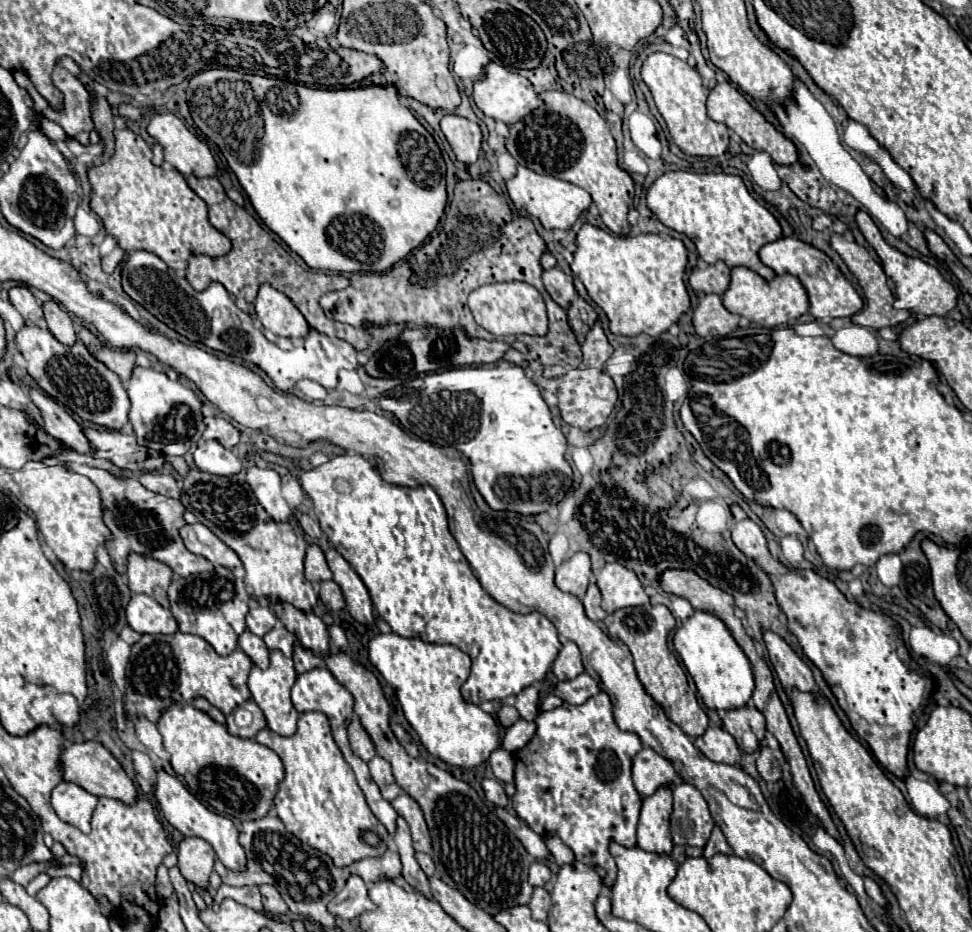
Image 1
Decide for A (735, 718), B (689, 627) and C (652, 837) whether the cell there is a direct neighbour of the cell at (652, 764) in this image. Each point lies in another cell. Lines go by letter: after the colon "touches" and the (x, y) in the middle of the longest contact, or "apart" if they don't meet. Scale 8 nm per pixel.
A: apart
B: apart
C: touches (656, 790)

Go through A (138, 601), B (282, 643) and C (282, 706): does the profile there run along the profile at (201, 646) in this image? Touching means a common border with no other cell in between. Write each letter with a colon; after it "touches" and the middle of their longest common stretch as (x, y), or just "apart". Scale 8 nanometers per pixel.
A: touches (159, 633)
B: apart
C: touches (247, 683)

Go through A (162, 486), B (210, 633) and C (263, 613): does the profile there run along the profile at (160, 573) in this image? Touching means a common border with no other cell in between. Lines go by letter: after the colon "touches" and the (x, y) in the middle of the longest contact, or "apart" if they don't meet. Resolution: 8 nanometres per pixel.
A: apart
B: touches (167, 591)
C: apart

